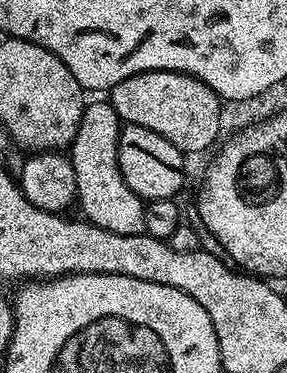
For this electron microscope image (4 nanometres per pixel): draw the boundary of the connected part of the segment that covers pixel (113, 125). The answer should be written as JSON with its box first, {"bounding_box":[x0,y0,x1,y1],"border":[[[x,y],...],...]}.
{"bounding_box":[69,98,145,236],"border":[[[95,98],[86,105],[75,141],[71,143],[69,155],[71,165],[75,171],[77,182],[77,204],[83,207],[82,215],[90,223],[101,230],[113,234],[126,236],[144,235],[145,214],[143,209],[145,201],[121,178],[121,170],[117,162],[117,146],[119,145],[119,130],[121,121],[113,106],[106,99]]]}

